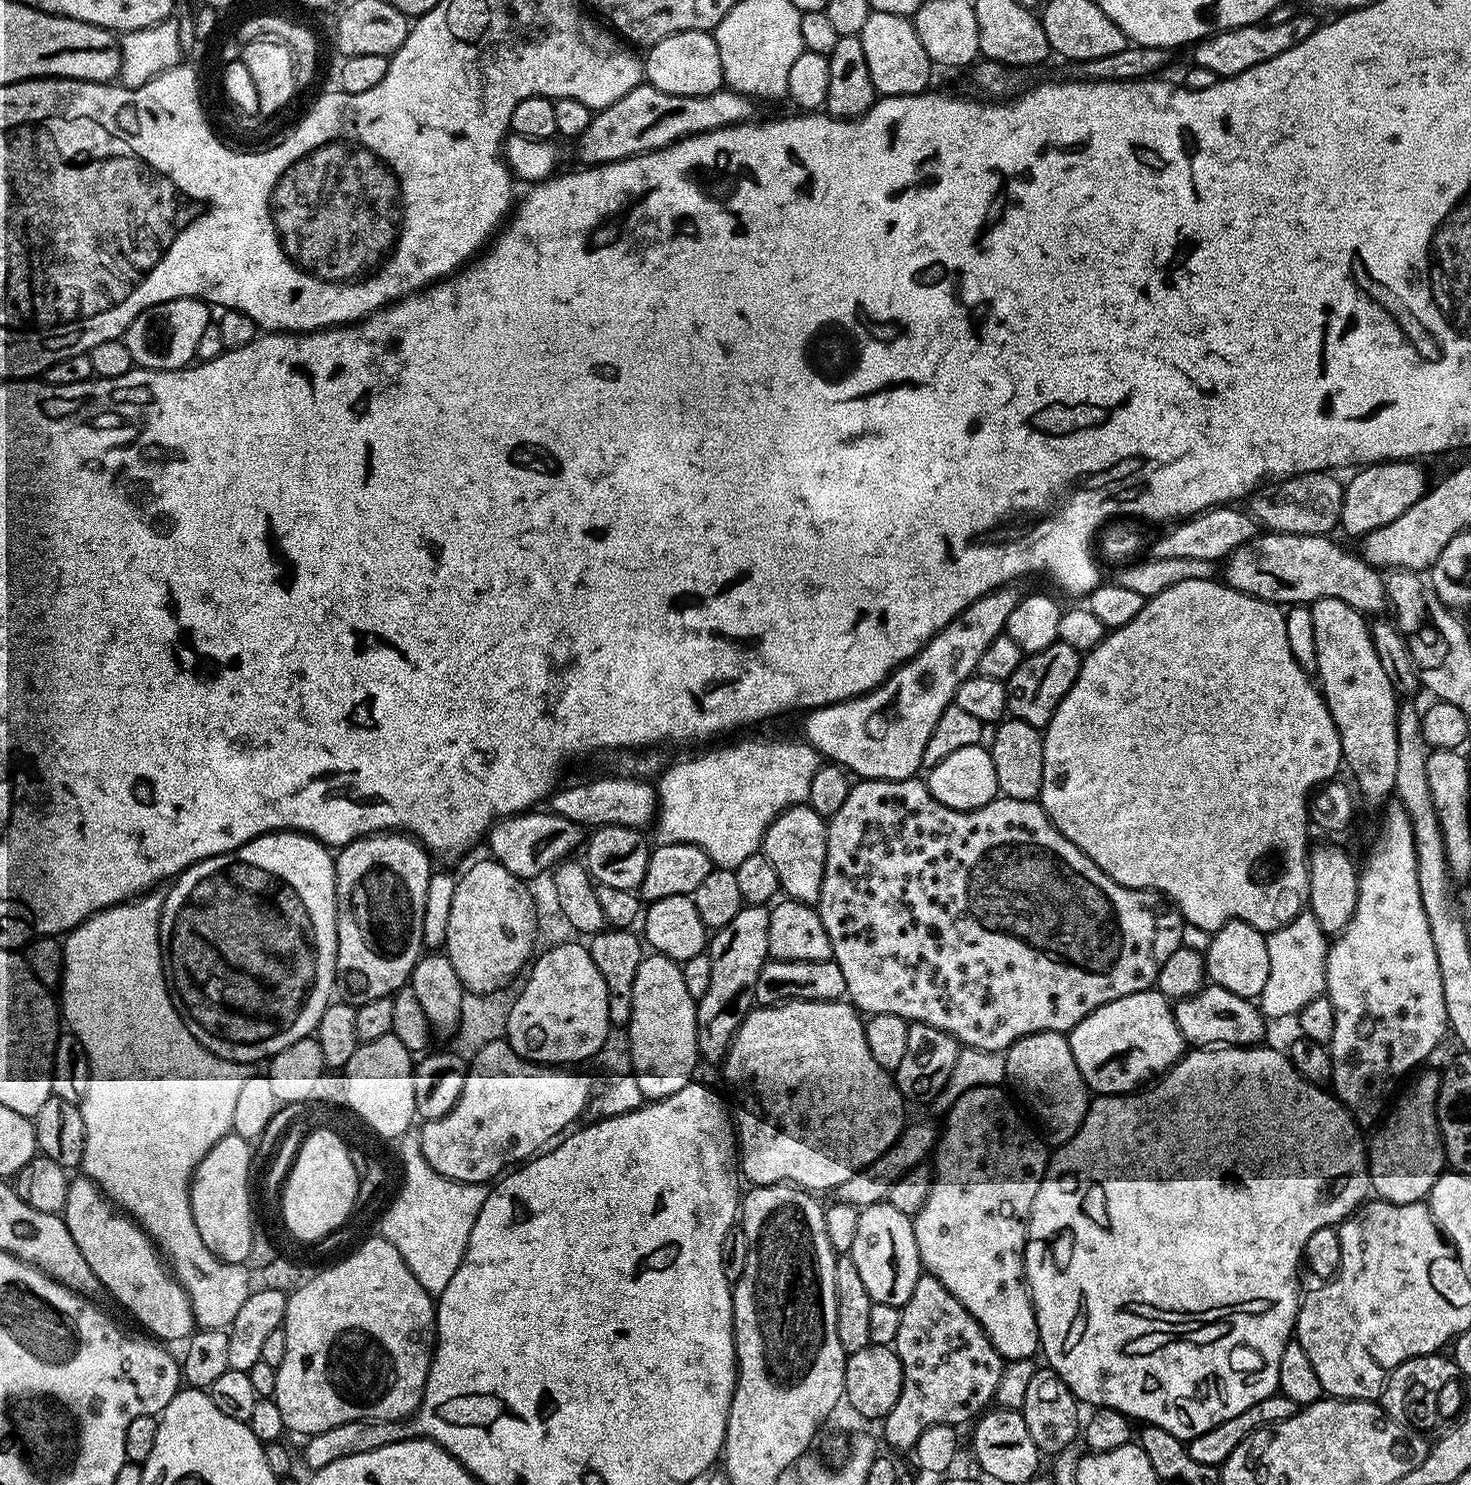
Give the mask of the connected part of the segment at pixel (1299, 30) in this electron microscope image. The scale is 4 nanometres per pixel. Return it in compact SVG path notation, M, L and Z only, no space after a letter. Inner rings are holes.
M1315 15L1292 16L1289 20L1280 20L1277 24L1273 22L1261 22L1258 24L1247 24L1241 28L1231 28L1225 32L1215 33L1197 43L1191 49L1195 67L1214 70L1218 78L1226 76L1237 76L1250 66L1258 66L1262 62L1270 62L1270 58L1278 58L1278 54L1286 54L1286 50L1298 46L1318 27ZM1316 19L1316 20L1315 20ZM1196 48L1196 49L1195 49Z

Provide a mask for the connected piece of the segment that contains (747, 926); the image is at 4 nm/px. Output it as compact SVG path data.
M745 904L726 922L726 926L715 929L706 954L710 958L710 987L696 1006L698 1022L698 1050L701 1061L719 1065L728 1053L730 1042L754 1007L758 974L770 957L770 911L763 904Z

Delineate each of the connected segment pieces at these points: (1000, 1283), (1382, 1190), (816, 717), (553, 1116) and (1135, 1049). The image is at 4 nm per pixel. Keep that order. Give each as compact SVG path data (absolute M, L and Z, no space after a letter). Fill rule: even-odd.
M1000 1086L966 1090L966 1094L962 1094L962 1098L955 1100L952 1107L948 1109L943 1117L943 1120L945 1119L944 1128L942 1124L934 1145L936 1164L934 1163L930 1194L926 1198L926 1202L922 1202L922 1206L912 1217L912 1225L914 1226L914 1242L918 1242L918 1258L920 1259L921 1269L927 1275L938 1278L938 1282L942 1282L942 1286L946 1286L946 1290L950 1290L950 1294L954 1294L954 1298L958 1298L958 1302L962 1302L962 1306L966 1306L968 1313L976 1319L982 1326L984 1333L990 1338L994 1350L998 1350L1000 1357L1007 1362L1010 1360L1032 1360L1040 1352L1038 1320L1034 1314L1034 1306L1028 1293L1028 1281L1024 1279L1024 1247L1028 1241L1030 1206L1034 1206L1034 1194L1038 1194L1038 1186L1042 1182L1044 1171L1048 1168L1050 1152L1048 1148L1047 1150L1044 1149L1044 1146L1046 1147L1045 1141L1043 1139L1040 1141L1028 1129L1027 1122L1020 1117L1019 1110L1008 1101L1008 1096L1003 1092L1004 1090Z
M1423 1072L1419 1073L1421 1076L1400 1097L1395 1097L1397 1100L1396 1105L1395 1100L1391 1105L1392 1113L1390 1108L1379 1127L1371 1133L1372 1140L1370 1136L1370 1143L1366 1148L1371 1191L1386 1202L1421 1203L1446 1168L1444 1143L1440 1137L1436 1117L1436 1099L1440 1093L1441 1073Z
M1005 586L995 588L992 592L986 593L982 598L978 598L970 606L966 606L966 610L962 610L962 614L958 614L948 623L946 627L940 631L937 636L930 638L930 642L922 650L918 650L916 656L911 656L907 662L894 669L880 685L874 690L862 693L861 696L855 696L849 700L839 700L836 704L827 704L825 708L814 708L807 713L808 716L804 720L803 739L811 744L821 757L827 758L829 761L835 762L837 765L843 766L849 773L857 772L857 777L866 780L911 780L917 775L916 771L921 771L924 763L924 751L926 750L926 742L930 738L930 734L934 734L934 725L937 724L938 718L942 718L942 710L946 710L956 699L956 691L958 686L962 686L962 682L966 682L972 676L976 675L976 667L979 660L982 659L982 654L986 650L986 646L990 646L990 642L994 642L994 638L998 638L1004 632L1006 626L1006 618L1010 618L1014 606L1018 606L1022 592L1016 586Z
M504 1038L482 1046L467 1065L467 1069L462 1094L454 1110L433 1120L425 1119L424 1125L419 1125L418 1128L422 1158L426 1158L426 1162L430 1162L430 1166L438 1174L463 1184L488 1184L495 1181L505 1170L531 1160L557 1137L567 1133L577 1123L575 1120L579 1116L585 1115L588 1103L594 1095L591 1078L576 1072L580 1070L541 1066L526 1060L512 1049Z
M1149 990L1126 994L1126 998L1106 1002L1106 1006L1098 1006L1098 1010L1086 1014L1086 1018L1082 1018L1082 1022L1078 1022L1078 1026L1074 1026L1066 1037L1070 1053L1088 1088L1101 1096L1123 1096L1137 1091L1153 1078L1163 1076L1186 1051L1186 1041L1178 1030L1172 1009L1173 1005L1167 997L1157 990Z

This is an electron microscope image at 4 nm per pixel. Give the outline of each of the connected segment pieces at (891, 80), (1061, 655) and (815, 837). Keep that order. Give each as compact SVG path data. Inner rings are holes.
M873 11L866 18L866 26L862 26L859 38L866 54L870 78L880 96L909 96L929 87L928 79L932 76L934 65L926 50L922 50L922 42L918 42L916 27L909 17Z
M1059 642L1046 646L1046 650L1027 653L1018 670L1014 670L1014 674L1010 674L1006 682L1008 712L1015 719L1029 723L1036 729L1047 728L1054 710L1058 710L1062 698L1066 698L1070 686L1074 686L1078 678L1081 659L1082 653L1074 650L1074 646L1066 646Z
M807 803L787 808L770 826L764 835L762 855L774 866L783 895L789 900L803 904L819 905L822 878L826 870L826 842L828 826L825 817L818 815Z

